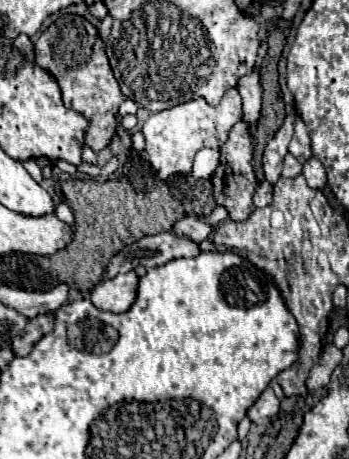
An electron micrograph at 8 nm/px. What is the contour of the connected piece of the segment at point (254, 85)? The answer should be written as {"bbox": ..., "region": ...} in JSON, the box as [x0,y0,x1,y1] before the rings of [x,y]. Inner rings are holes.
{"bbox":[236,73,262,131],"region":[[[250,73],[250,75],[242,77],[236,89],[238,89],[240,95],[242,95],[246,127],[252,131],[254,125],[258,123],[258,117],[260,117],[260,97],[262,97],[262,87],[260,87],[260,77],[258,77],[258,73]]]}

